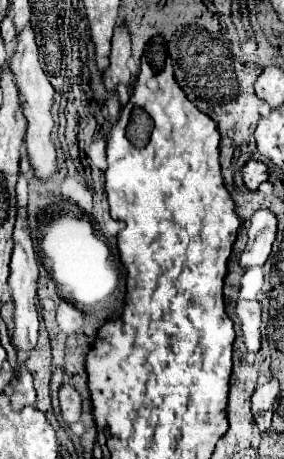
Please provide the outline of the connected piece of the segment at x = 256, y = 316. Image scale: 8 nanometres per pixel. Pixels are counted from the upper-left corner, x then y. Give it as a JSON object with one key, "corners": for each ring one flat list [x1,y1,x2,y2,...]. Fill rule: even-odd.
{"corners":[[252,299,252,301,238,301,236,313,242,323,242,333,244,333,244,343,246,349,256,353,260,349,262,337,260,337,260,323,262,323,262,305]]}

